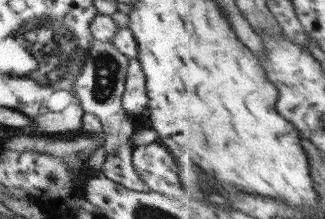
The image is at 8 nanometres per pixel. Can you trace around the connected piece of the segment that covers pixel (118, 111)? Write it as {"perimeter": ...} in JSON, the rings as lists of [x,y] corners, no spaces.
{"perimeter":[[[93,38],[83,67],[80,68],[80,75],[76,77],[76,83],[72,89],[76,90],[84,112],[95,114],[100,119],[103,132],[106,134],[105,142],[102,144],[106,155],[102,174],[130,190],[140,192],[147,188],[147,184],[141,180],[133,165],[134,148],[131,136],[134,134],[135,128],[122,106],[122,94],[125,90],[128,67],[129,58],[124,56],[111,41],[100,42]]]}

